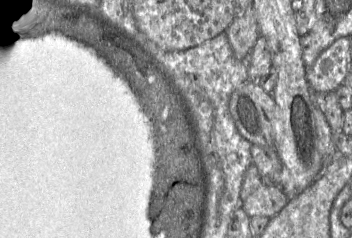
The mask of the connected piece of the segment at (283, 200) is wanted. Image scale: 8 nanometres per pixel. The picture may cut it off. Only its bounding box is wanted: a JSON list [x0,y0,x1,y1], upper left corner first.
[241,183,289,217]

